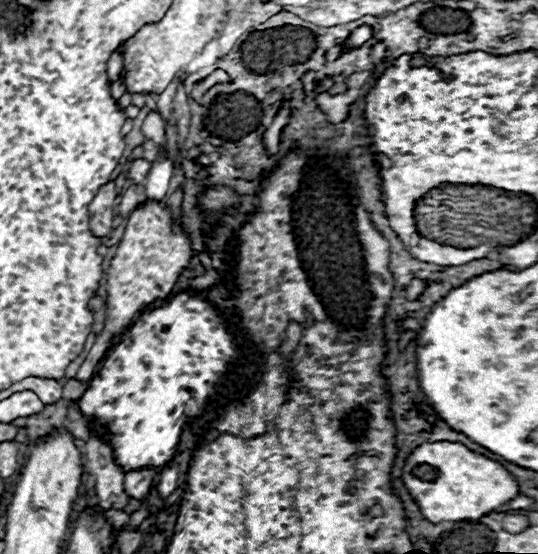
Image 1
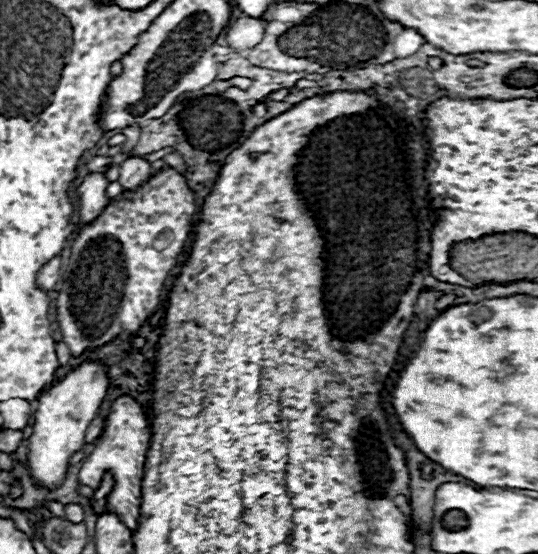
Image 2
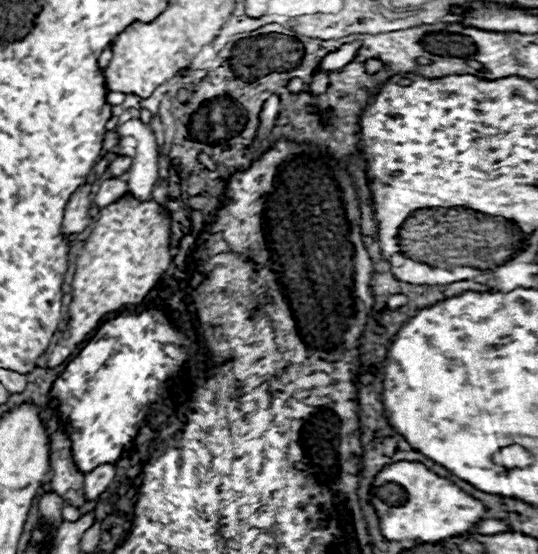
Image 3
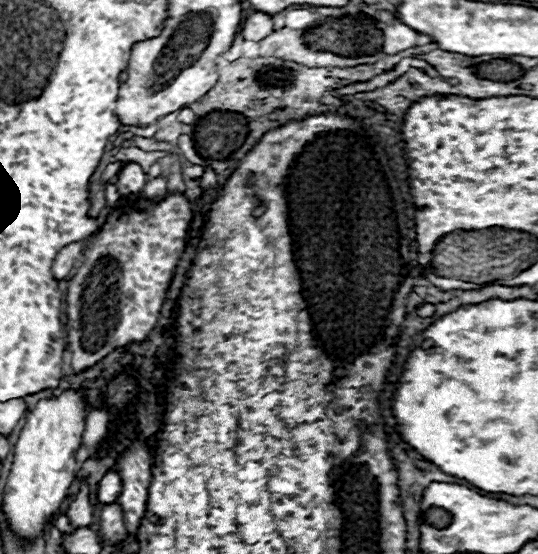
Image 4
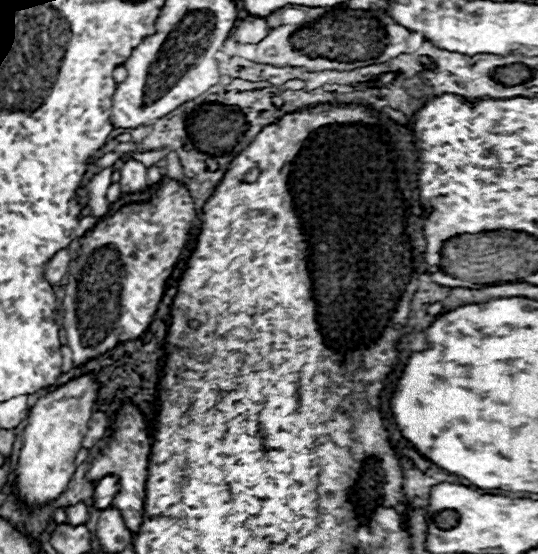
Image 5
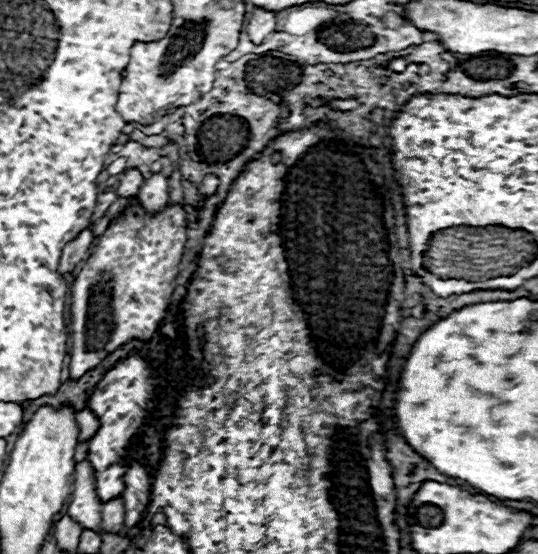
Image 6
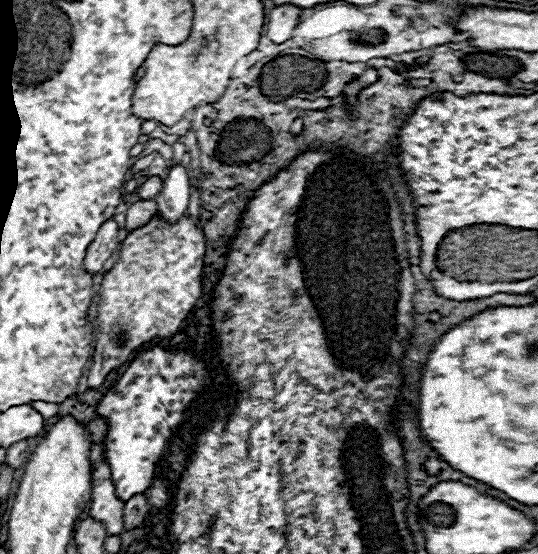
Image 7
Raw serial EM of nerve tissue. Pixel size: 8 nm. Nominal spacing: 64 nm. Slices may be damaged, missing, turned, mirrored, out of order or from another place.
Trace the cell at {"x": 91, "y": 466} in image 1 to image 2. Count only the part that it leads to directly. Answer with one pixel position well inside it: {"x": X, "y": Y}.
{"x": 75, "y": 513}

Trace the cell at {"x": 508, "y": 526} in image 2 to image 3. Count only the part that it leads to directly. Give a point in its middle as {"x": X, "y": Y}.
{"x": 436, "y": 510}

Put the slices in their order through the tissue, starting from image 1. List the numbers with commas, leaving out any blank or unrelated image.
1, 3, 7, 6, 4, 5, 2

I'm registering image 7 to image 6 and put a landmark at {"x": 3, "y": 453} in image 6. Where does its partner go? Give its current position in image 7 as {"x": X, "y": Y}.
{"x": 24, "y": 455}

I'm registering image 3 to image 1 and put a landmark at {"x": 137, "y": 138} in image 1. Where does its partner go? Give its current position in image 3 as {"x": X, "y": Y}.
{"x": 120, "y": 136}

